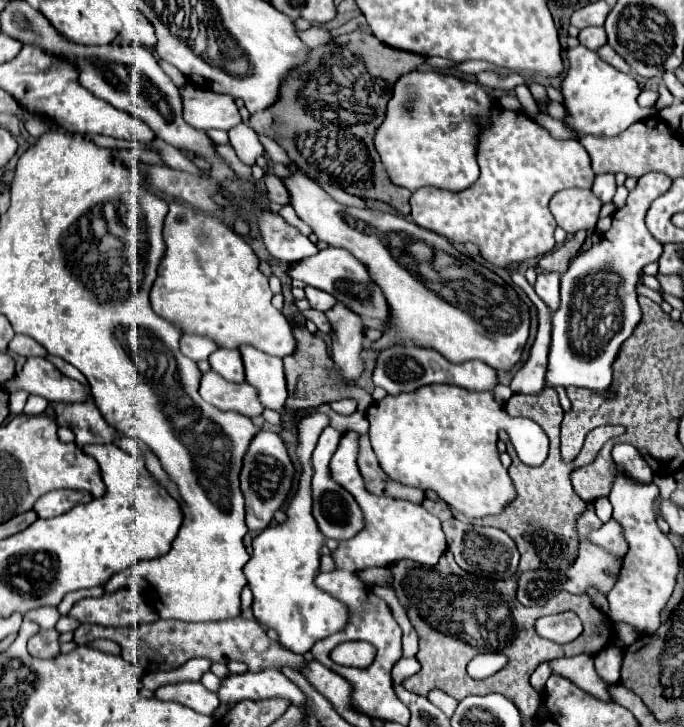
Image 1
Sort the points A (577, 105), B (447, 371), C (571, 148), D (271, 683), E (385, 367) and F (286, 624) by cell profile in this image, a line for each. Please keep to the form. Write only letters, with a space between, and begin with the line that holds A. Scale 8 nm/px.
A
B E
C
D
F

